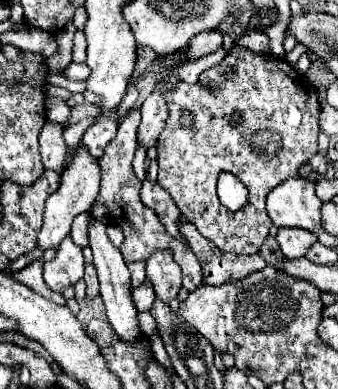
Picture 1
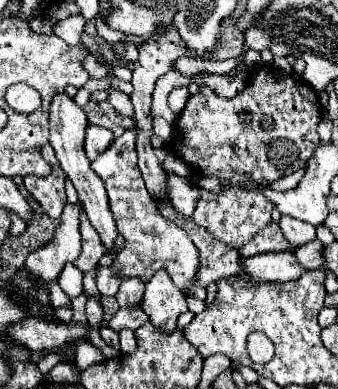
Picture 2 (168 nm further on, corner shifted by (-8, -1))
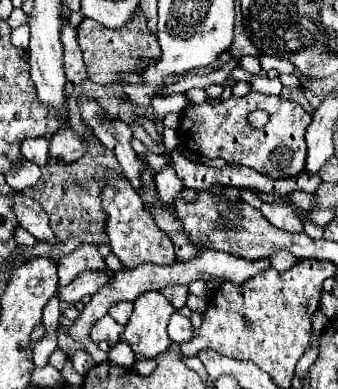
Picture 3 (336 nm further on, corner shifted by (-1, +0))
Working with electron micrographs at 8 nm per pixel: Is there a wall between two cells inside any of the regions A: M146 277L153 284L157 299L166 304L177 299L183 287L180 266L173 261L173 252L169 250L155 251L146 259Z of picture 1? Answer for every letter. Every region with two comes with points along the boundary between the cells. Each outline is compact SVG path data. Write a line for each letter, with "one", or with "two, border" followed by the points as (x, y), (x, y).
A: one

